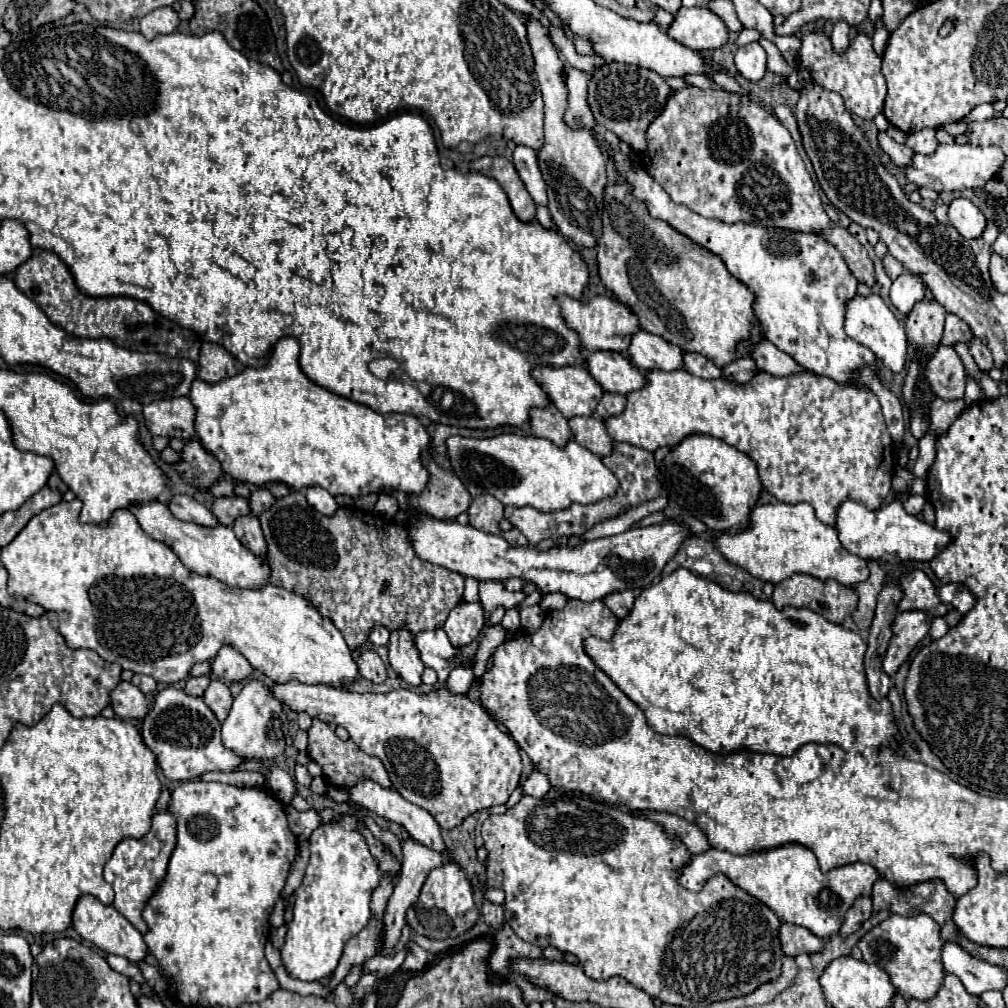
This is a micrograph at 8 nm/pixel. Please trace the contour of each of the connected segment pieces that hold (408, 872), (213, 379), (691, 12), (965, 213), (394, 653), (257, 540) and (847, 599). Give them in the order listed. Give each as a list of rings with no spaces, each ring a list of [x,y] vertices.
[[[409,837],[407,841],[403,841],[403,869],[401,869],[401,877],[397,879],[395,891],[393,891],[393,895],[389,897],[387,911],[385,911],[385,917],[383,917],[385,927],[383,927],[381,955],[389,955],[391,949],[393,949],[393,945],[397,943],[397,939],[399,939],[399,935],[401,935],[401,929],[405,927],[405,911],[417,901],[419,891],[421,891],[421,887],[423,887],[425,877],[429,875],[429,871],[435,869],[435,867],[445,865],[449,859],[451,859],[449,853],[443,853],[443,851],[435,851],[435,849],[431,849],[431,847],[425,847],[425,845],[421,845],[419,841],[415,841],[415,839],[411,839],[411,837]]]
[[[215,343],[201,345],[201,359],[197,369],[199,379],[203,379],[205,383],[219,383],[237,373],[239,369],[235,359],[221,345],[215,345]]]
[[[681,7],[667,35],[693,51],[715,51],[727,43],[729,29],[723,19],[707,7]]]
[[[955,199],[949,205],[949,221],[965,239],[981,239],[987,229],[987,217],[969,199]]]
[[[405,629],[393,631],[389,641],[389,663],[393,671],[409,685],[419,687],[423,675],[423,661],[411,641],[411,633]]]
[[[243,515],[239,519],[235,519],[235,535],[237,539],[253,553],[257,555],[265,555],[267,547],[265,547],[265,539],[263,539],[263,531],[259,527],[259,519],[255,515]]]
[[[795,573],[795,575],[791,575],[791,577],[787,577],[775,585],[771,601],[779,611],[783,607],[789,607],[789,605],[791,607],[809,607],[815,613],[821,613],[823,617],[827,617],[831,623],[843,623],[843,619],[847,615],[853,615],[857,609],[857,591],[843,587],[837,581],[819,581],[811,575]]]

